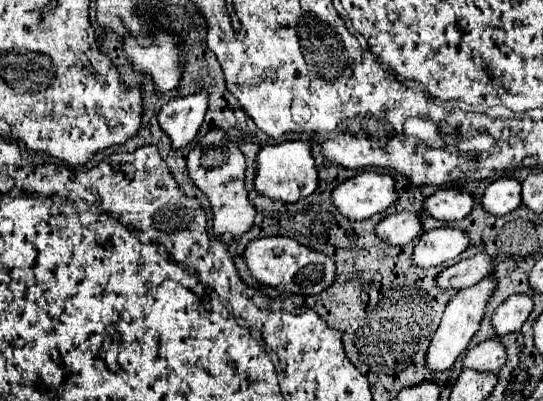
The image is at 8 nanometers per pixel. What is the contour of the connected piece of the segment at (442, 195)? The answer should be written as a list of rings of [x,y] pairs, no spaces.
[[[449,188],[449,190],[437,190],[425,200],[425,210],[443,222],[457,222],[463,220],[471,208],[473,208],[473,194],[467,190],[459,188]]]

